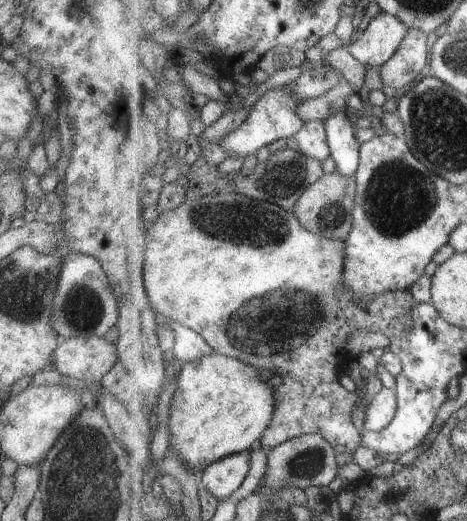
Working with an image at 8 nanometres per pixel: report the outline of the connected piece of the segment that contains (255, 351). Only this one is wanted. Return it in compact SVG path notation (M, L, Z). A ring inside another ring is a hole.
M222 192L218 194L205 195L200 199L189 199L181 203L178 207L166 207L162 205L154 210L150 215L150 221L147 229L147 250L145 261L143 261L143 281L147 295L149 295L152 308L157 315L167 317L172 323L179 323L184 327L193 329L199 333L217 353L235 357L244 363L250 364L259 371L264 369L273 370L283 378L283 384L275 389L276 405L273 421L270 427L263 433L259 446L275 448L280 444L286 443L289 439L294 439L306 434L321 435L325 437L333 447L336 453L347 453L353 455L363 444L363 431L357 429L353 423L351 415L355 410L355 401L360 397L357 391L343 384L343 374L349 363L356 358L351 357L347 351L347 341L351 335L357 331L363 333L382 332L390 339L393 337L405 337L411 333L411 323L413 317L411 311L415 308L415 295L410 291L398 292L387 291L371 301L361 301L353 291L347 291L343 285L343 263L346 260L345 242L339 239L325 239L321 235L315 235L314 232L307 231L297 219L293 212L283 209L272 202L260 201L241 193Z

